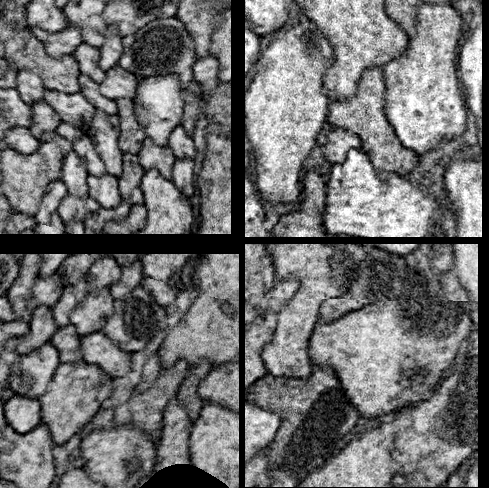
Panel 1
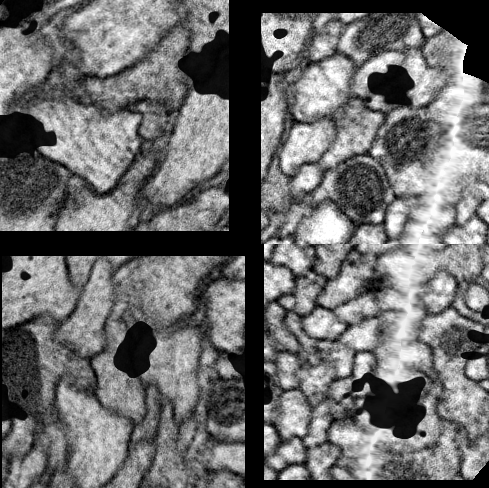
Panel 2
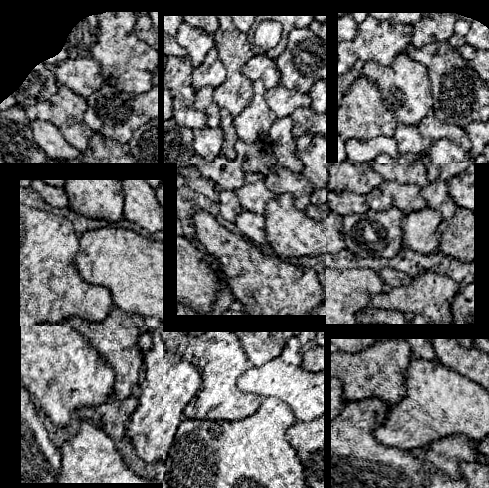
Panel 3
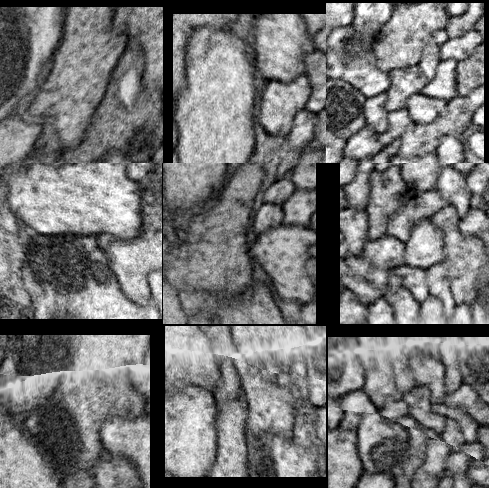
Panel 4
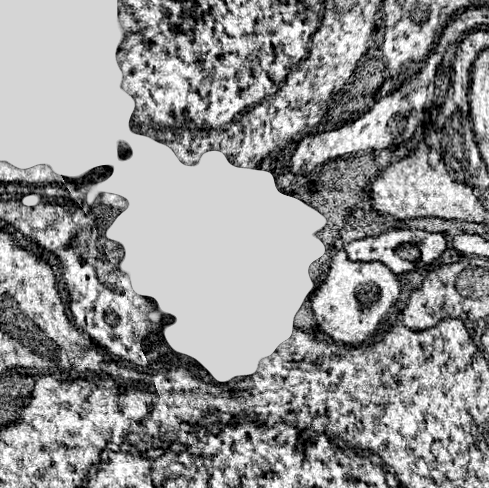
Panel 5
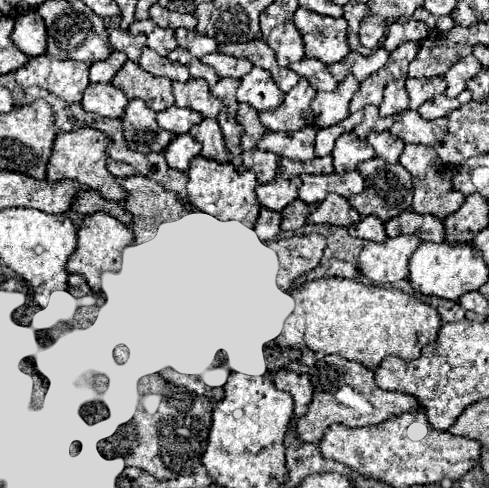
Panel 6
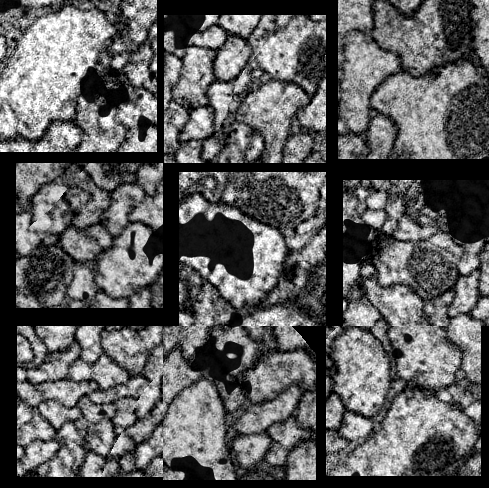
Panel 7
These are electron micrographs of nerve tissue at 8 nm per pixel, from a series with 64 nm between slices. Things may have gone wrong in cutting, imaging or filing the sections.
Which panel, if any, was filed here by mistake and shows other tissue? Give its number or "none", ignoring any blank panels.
5

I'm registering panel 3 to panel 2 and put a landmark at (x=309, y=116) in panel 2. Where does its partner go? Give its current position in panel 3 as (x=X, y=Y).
(x=117, y=205)

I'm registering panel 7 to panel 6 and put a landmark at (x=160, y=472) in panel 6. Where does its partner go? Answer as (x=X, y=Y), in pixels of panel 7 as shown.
(x=313, y=202)

